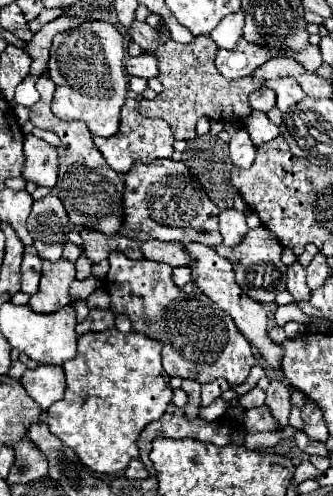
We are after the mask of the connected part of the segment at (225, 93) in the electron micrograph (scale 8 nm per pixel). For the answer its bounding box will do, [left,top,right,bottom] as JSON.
[139,29,263,139]

